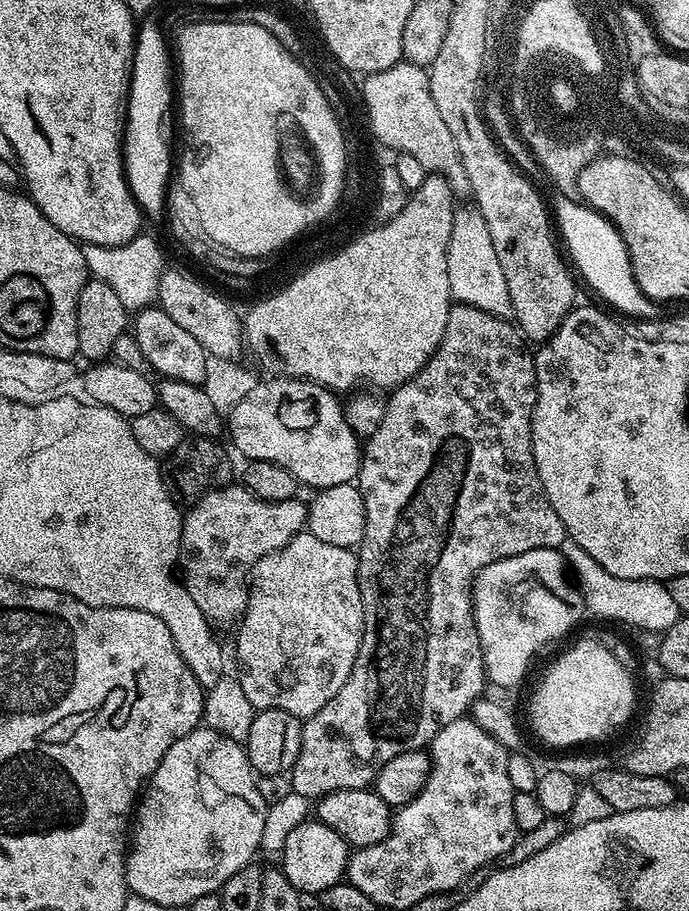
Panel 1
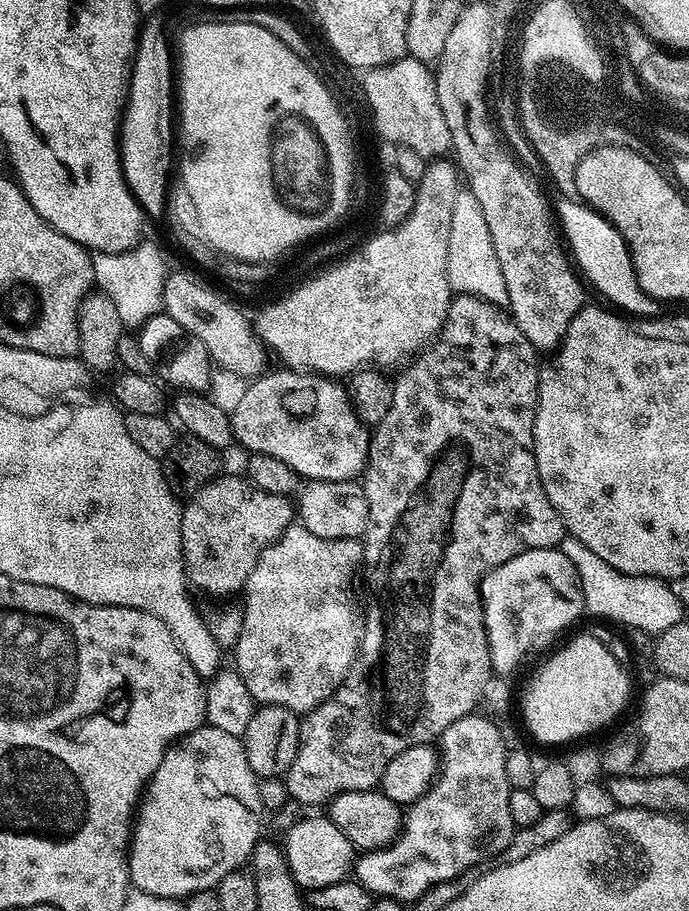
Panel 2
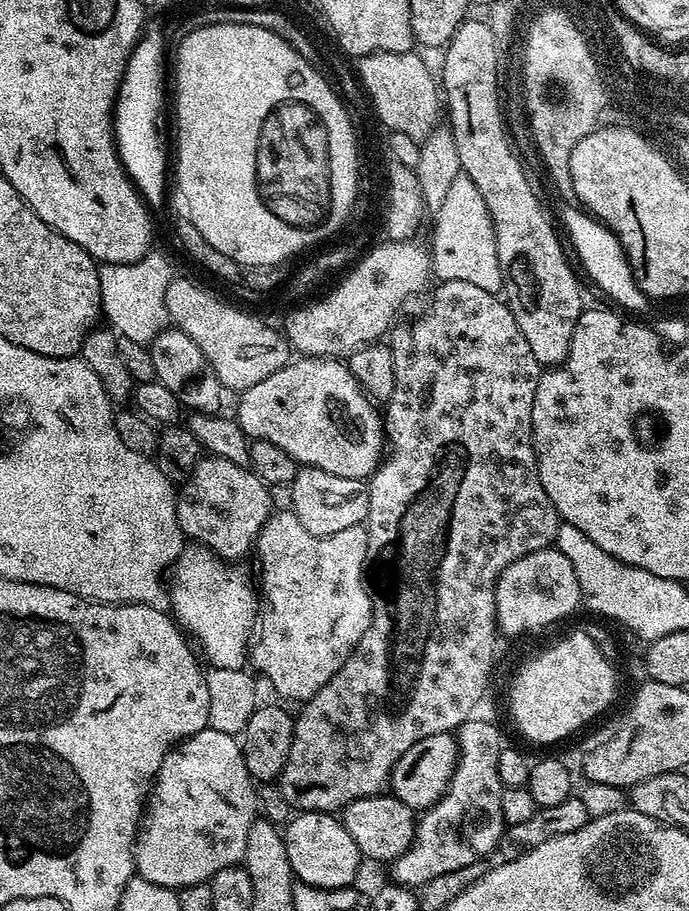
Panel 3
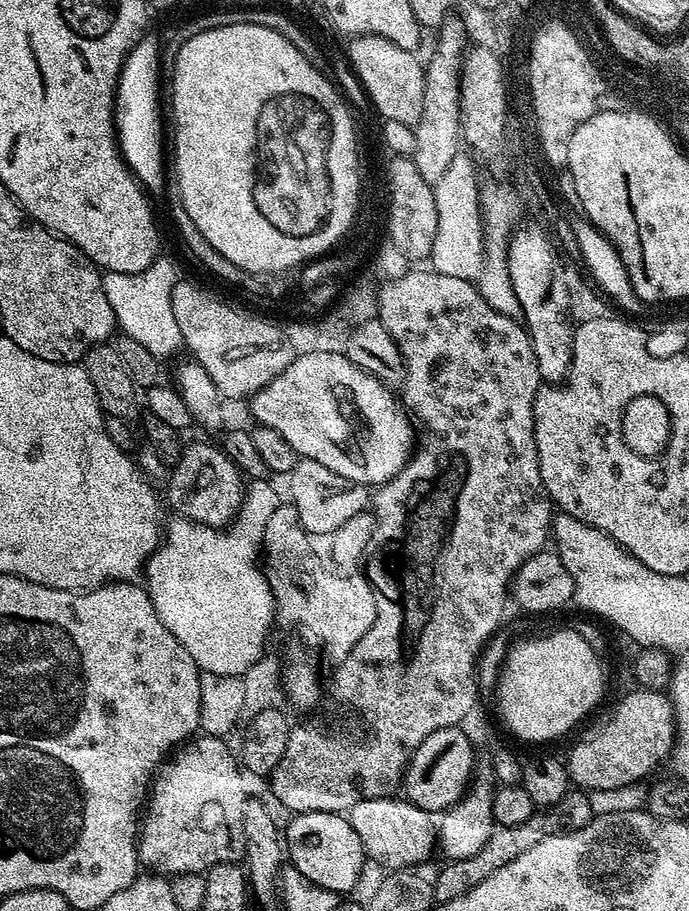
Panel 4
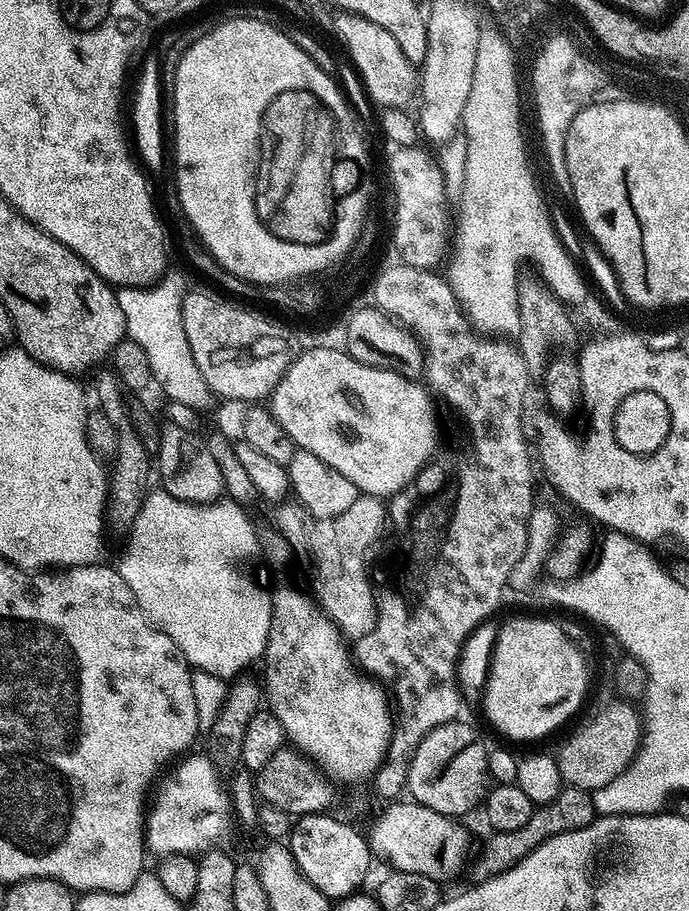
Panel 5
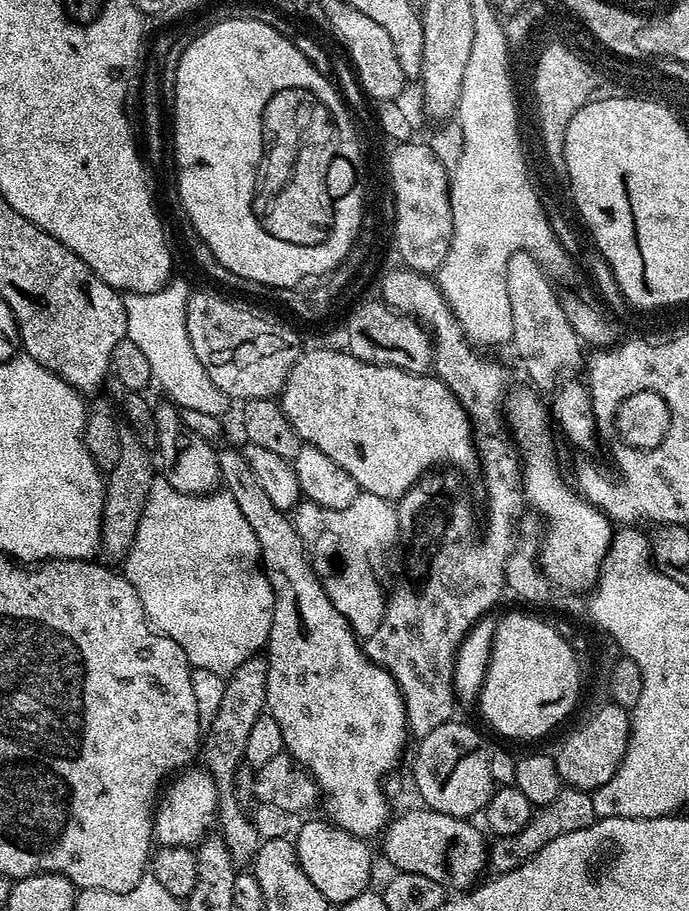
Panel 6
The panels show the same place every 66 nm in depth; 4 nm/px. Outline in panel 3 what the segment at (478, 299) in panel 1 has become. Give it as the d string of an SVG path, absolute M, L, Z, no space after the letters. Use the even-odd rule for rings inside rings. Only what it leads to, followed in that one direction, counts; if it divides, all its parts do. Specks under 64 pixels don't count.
M461 173L454 178L444 203L434 216L436 220L430 243L433 275L439 281L469 282L487 292L497 293L503 287L503 276L497 258L496 232L486 202L468 175Z

